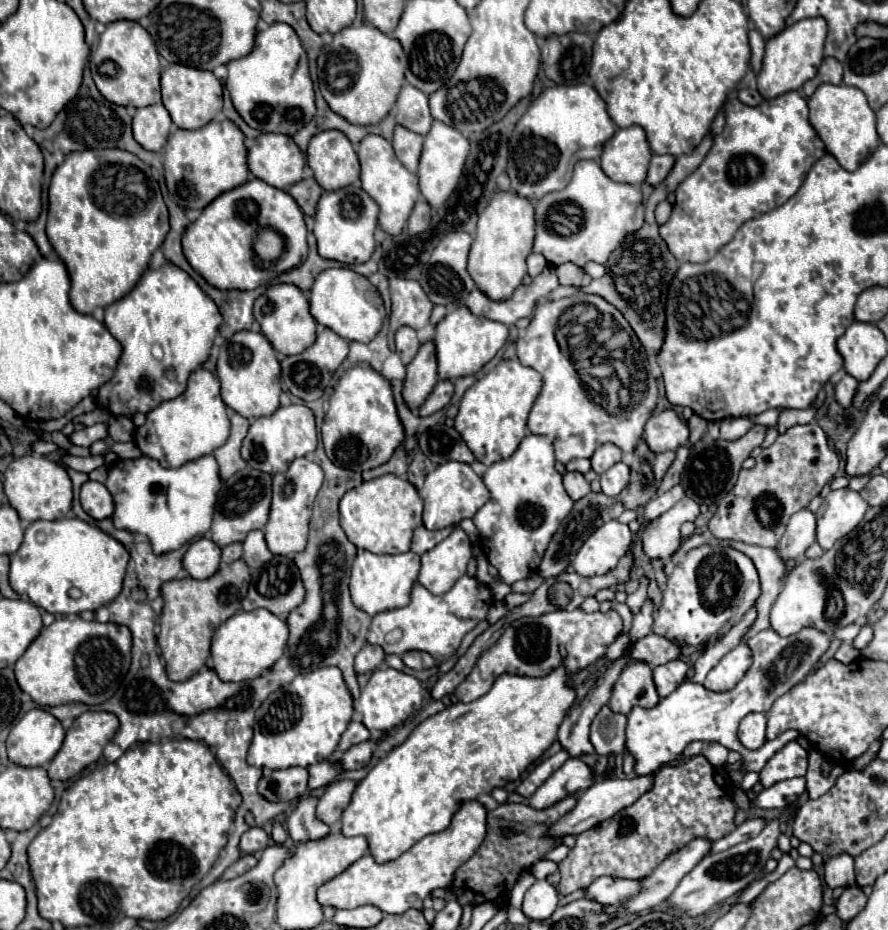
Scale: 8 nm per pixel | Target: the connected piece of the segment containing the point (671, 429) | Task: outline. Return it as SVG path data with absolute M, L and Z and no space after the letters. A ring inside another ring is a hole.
M669 408L647 420L643 436L653 452L677 450L679 446L689 444L689 426L673 408Z

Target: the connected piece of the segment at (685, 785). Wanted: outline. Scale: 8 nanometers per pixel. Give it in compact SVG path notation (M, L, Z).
M699 754L681 764L665 764L653 772L655 784L633 806L619 810L609 820L579 834L575 846L567 858L561 860L559 892L571 894L579 888L587 888L599 876L611 878L643 878L657 864L661 864L671 852L683 848L683 844L707 836L719 840L735 828L735 802L727 788L715 782L715 766Z

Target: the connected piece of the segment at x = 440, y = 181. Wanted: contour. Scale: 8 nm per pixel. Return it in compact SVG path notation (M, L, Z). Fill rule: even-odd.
M433 120L433 126L423 142L423 154L419 162L419 188L423 198L431 204L431 208L439 208L449 194L455 190L459 176L463 172L465 158L469 154L469 140L449 124L443 124L439 120Z

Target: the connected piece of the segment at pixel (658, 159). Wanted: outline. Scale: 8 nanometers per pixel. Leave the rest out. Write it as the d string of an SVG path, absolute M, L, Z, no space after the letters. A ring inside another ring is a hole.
M653 156L651 158L651 164L649 164L649 172L647 172L647 184L651 184L651 186L657 186L667 174L669 174L669 170L673 168L673 164L675 164L675 156Z

